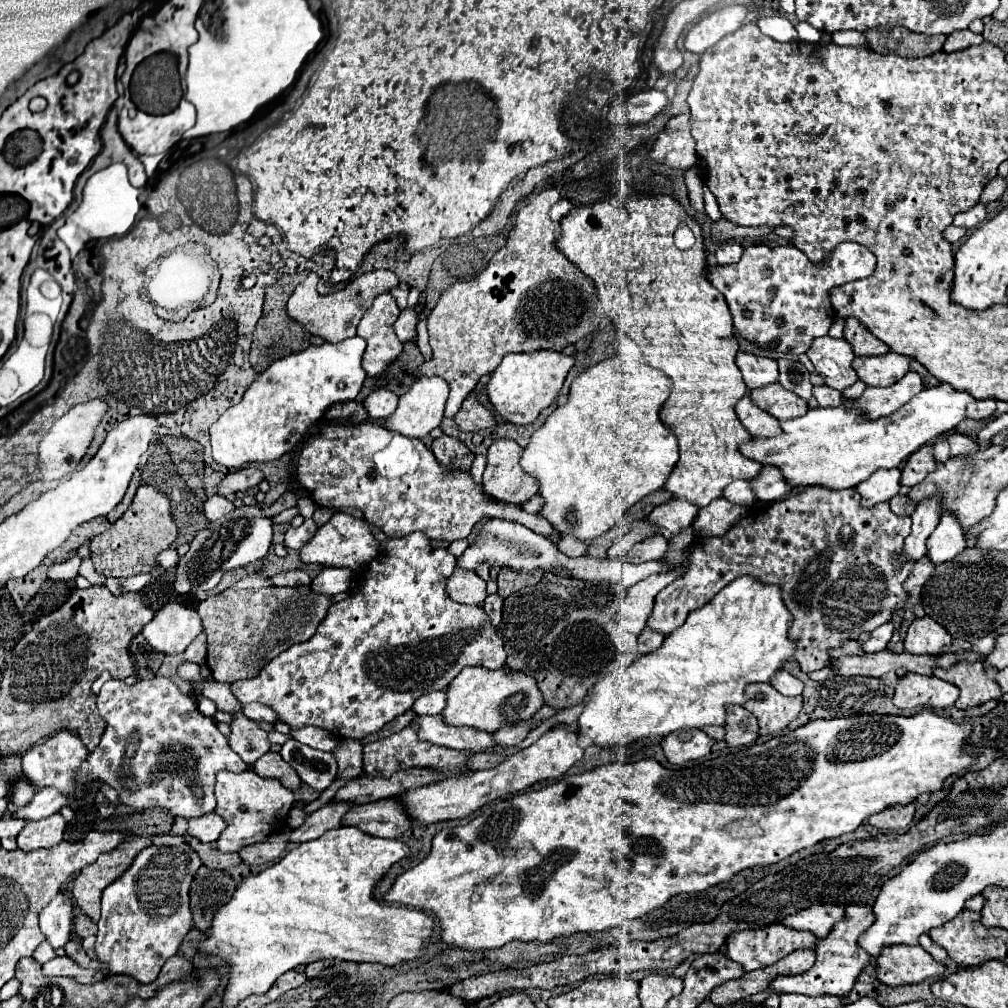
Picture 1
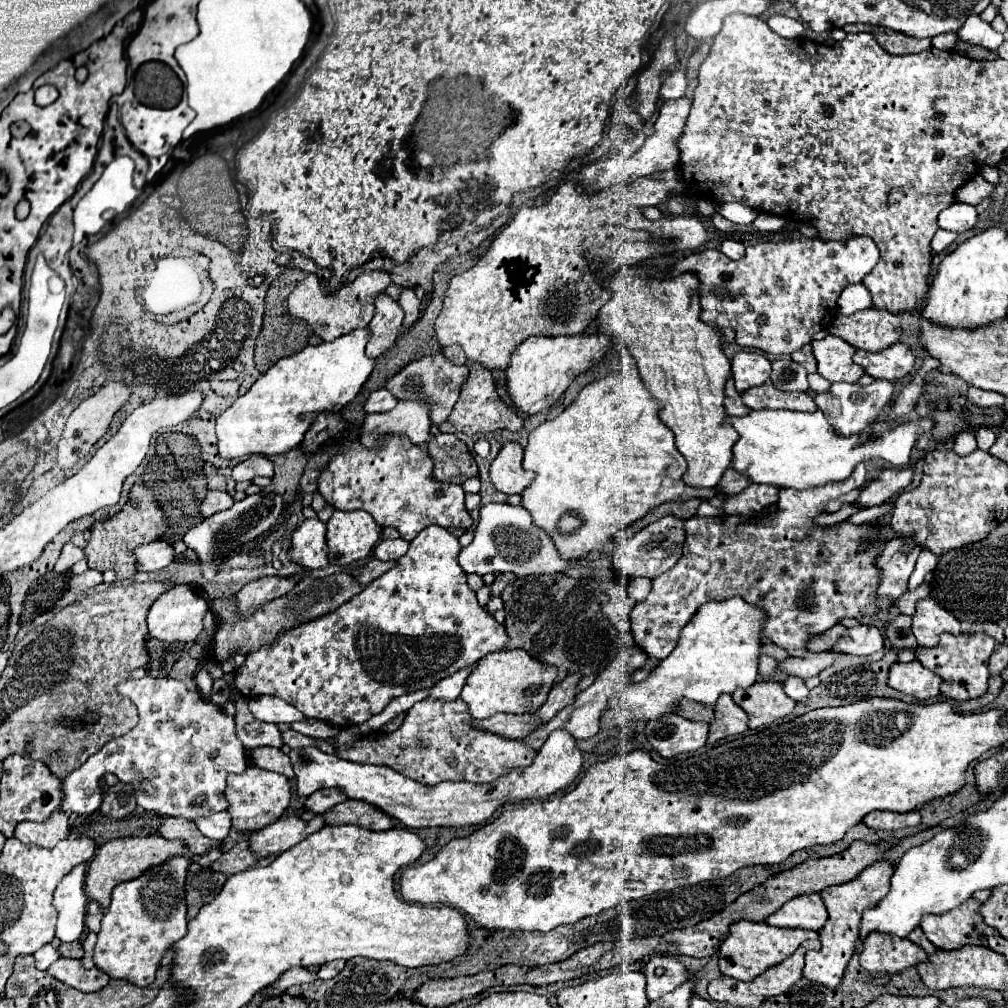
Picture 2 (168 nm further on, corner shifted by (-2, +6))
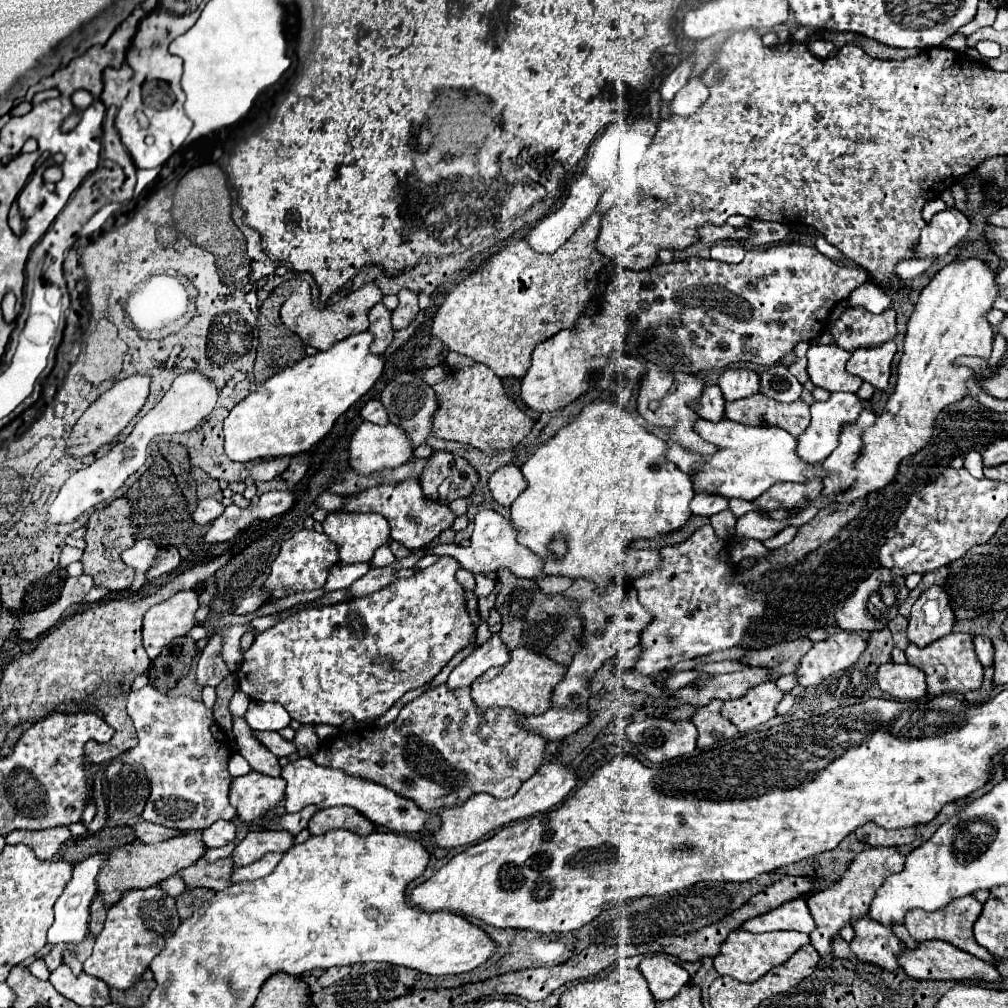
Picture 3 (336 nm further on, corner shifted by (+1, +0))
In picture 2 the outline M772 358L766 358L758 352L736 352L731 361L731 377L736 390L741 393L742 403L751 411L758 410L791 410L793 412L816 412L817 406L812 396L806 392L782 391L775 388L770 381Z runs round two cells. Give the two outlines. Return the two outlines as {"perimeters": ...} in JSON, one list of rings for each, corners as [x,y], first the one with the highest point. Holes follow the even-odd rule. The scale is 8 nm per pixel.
{"perimeters":[[[[736,352],[731,361],[731,377],[741,393],[767,382],[771,373],[772,358],[758,352]]],[[[770,379],[760,386],[741,392],[741,399],[751,411],[769,409],[812,413],[817,409],[812,396],[806,392],[778,390]]]]}

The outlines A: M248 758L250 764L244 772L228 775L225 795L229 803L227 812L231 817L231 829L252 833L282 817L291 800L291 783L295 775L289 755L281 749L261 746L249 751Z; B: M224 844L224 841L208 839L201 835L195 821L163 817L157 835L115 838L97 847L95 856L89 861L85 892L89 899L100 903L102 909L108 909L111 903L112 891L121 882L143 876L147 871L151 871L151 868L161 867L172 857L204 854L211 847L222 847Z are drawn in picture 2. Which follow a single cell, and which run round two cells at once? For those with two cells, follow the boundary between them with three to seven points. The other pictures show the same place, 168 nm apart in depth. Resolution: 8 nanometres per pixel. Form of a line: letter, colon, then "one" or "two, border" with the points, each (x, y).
A: two, border (250, 764), (252, 763), (263, 769), (282, 773), (291, 782)
B: two, border (157, 835), (162, 835), (167, 839), (179, 839), (186, 846), (189, 854)

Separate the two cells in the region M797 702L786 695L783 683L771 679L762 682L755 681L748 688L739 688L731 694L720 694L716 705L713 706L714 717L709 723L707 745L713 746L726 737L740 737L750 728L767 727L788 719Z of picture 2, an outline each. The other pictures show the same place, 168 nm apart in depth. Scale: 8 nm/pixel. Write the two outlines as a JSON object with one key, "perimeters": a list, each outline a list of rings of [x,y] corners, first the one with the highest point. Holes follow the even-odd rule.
{"perimeters":[[[[771,679],[739,688],[732,699],[748,716],[748,728],[767,727],[788,719],[797,702],[786,695],[783,683]]],[[[720,694],[713,709],[714,717],[709,723],[707,745],[713,746],[726,737],[740,737],[749,729],[746,712],[734,702],[731,694]]]]}

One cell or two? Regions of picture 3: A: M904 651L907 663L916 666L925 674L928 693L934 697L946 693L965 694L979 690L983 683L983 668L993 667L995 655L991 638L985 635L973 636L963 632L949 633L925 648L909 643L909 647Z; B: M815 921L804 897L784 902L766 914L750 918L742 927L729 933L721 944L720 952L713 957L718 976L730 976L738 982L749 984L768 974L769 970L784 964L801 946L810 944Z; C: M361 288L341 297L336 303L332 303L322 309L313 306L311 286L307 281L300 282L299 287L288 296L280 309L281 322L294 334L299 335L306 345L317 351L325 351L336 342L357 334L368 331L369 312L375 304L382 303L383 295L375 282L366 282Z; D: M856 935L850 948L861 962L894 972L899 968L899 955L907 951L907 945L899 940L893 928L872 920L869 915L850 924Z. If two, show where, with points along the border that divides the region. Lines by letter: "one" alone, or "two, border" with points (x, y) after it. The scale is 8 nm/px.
A: two, border (974, 636), (972, 638), (974, 654), (983, 667)
B: two, border (741, 928), (754, 933), (796, 930), (809, 935)
C: one
D: one

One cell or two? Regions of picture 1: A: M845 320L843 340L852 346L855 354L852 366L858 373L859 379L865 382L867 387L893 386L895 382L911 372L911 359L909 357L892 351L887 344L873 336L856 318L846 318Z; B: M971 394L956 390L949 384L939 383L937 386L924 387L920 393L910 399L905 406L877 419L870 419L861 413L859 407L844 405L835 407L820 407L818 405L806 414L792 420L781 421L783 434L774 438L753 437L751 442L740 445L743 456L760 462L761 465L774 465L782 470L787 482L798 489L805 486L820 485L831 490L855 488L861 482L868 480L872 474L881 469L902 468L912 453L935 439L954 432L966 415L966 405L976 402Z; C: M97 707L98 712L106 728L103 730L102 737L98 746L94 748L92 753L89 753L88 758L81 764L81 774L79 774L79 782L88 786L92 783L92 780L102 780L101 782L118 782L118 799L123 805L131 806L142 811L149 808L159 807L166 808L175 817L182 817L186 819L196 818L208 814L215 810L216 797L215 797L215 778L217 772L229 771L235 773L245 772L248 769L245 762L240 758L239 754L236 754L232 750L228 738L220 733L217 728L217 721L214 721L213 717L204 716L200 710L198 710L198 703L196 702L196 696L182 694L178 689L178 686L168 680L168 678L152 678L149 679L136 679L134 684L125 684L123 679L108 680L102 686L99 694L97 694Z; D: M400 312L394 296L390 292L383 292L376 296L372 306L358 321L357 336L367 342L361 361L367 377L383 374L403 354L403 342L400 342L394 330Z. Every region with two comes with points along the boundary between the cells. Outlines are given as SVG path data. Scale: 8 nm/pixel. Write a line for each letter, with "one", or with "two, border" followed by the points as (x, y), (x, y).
A: two, border (890, 350), (880, 355), (855, 356)
B: one
C: one
D: one

